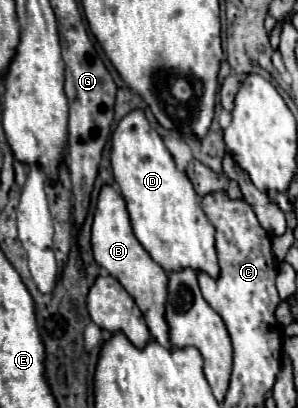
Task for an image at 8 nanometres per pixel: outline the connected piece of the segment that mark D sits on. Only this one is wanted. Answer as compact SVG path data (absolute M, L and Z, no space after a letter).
M142 109L130 111L112 133L112 173L126 201L134 235L150 257L164 269L194 267L218 277L218 261L214 249L214 227L200 207L190 179L180 171L166 149L162 137L150 127Z

